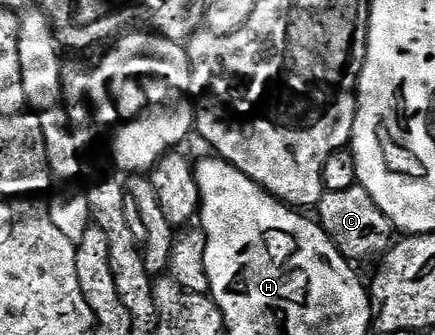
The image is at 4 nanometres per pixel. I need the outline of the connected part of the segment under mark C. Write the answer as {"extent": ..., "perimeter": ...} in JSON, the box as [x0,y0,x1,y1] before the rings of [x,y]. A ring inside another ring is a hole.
{"extent":[318,183,394,263],"perimeter":[[[358,183],[354,187],[346,187],[346,191],[327,191],[319,203],[318,224],[330,235],[330,239],[340,248],[340,253],[347,261],[359,263],[371,257],[383,258],[394,244],[394,226],[392,220],[384,214],[370,199],[370,195]]]}

